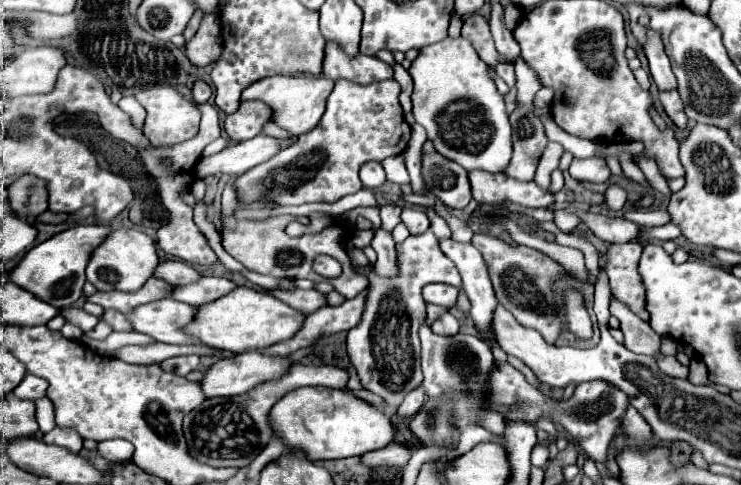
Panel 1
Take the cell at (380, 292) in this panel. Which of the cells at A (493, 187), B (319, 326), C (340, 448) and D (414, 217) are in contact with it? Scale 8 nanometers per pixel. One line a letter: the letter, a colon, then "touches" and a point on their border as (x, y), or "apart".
A: apart
B: touches (362, 311)
C: touches (386, 414)
D: touches (420, 233)

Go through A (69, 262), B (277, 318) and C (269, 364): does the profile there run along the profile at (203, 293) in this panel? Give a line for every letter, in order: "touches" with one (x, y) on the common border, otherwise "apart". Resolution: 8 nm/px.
A: apart
B: touches (218, 298)
C: apart

